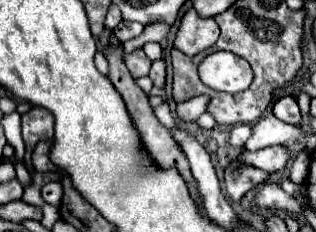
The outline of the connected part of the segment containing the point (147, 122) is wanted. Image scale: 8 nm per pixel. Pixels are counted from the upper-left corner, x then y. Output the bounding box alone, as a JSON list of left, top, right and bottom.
[105,48,205,214]

